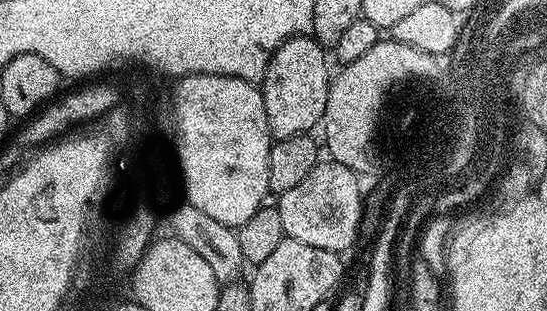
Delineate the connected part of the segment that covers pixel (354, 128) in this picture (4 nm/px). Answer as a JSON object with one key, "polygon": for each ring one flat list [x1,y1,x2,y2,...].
{"polygon":[[378,40,375,48,363,52,359,60,341,66,329,84,327,108,323,119,325,142,329,145,328,157,343,164,355,172,366,169,370,161,367,157,366,143,368,138,377,138,370,130,377,130,377,110,381,110,380,97,383,90,393,90,397,82,405,82,404,74,431,72,431,52,419,52,411,44,399,44,392,40]]}

